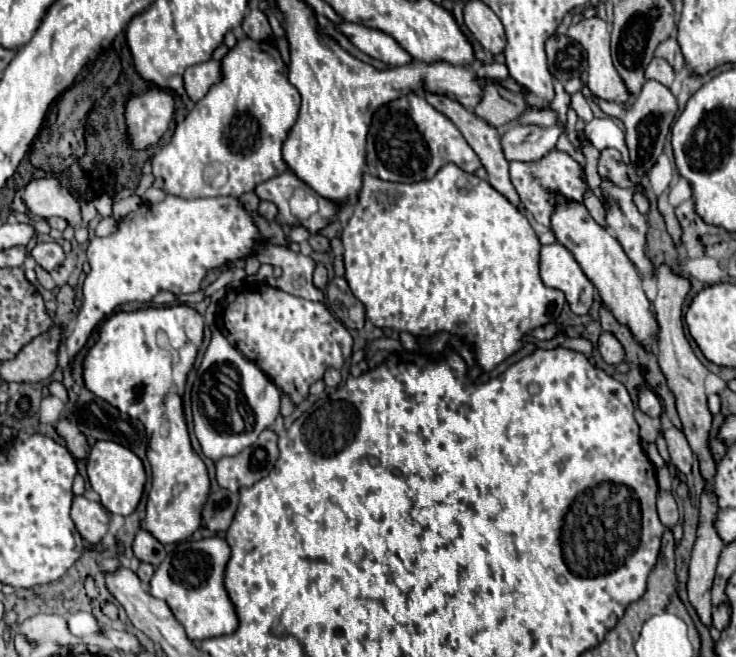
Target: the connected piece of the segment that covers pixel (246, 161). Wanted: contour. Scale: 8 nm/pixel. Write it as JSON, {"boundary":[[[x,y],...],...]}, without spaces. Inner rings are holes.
{"boundary":[[[242,37],[234,49],[222,59],[222,81],[214,85],[204,99],[200,99],[194,109],[186,115],[182,123],[176,125],[176,131],[154,157],[152,157],[152,175],[164,179],[164,191],[168,195],[192,199],[192,197],[214,197],[214,195],[232,195],[240,197],[242,193],[254,191],[262,181],[272,179],[286,171],[286,161],[282,157],[282,141],[286,131],[294,125],[294,119],[300,111],[300,95],[296,87],[288,81],[288,67],[280,59],[276,45],[264,41],[256,43],[248,37]],[[226,169],[226,181],[210,179],[216,173]]]}

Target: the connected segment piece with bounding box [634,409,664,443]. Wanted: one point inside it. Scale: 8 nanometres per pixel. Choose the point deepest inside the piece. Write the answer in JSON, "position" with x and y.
{"position":[650,428]}

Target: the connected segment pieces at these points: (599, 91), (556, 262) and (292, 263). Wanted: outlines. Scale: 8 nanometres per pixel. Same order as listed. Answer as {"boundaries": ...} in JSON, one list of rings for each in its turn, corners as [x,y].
{"boundaries":[[[[592,17],[592,19],[584,19],[584,21],[576,23],[576,25],[570,25],[566,35],[570,39],[574,39],[574,42],[580,43],[584,47],[584,51],[588,53],[588,75],[590,75],[588,77],[588,87],[590,87],[594,97],[606,99],[606,101],[614,101],[618,105],[634,99],[634,95],[626,89],[624,79],[618,75],[618,71],[616,71],[616,67],[614,67],[614,63],[610,59],[610,43],[608,43],[610,41],[610,33],[608,33],[608,27],[606,27],[606,23],[602,19]]],[[[544,245],[540,251],[540,277],[546,287],[560,289],[576,315],[586,315],[594,299],[594,285],[582,273],[572,253],[560,245]]],[[[262,245],[256,251],[256,259],[260,263],[278,265],[282,269],[282,277],[276,279],[278,289],[308,301],[324,303],[324,293],[312,283],[312,273],[316,265],[312,257],[294,253],[288,247],[280,245]]]]}

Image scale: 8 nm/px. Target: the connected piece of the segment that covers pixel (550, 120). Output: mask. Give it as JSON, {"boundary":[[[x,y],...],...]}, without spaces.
{"boundary":[[[548,105],[542,111],[526,111],[520,117],[520,123],[530,123],[530,125],[544,125],[544,127],[552,127],[556,125],[556,113]]]}

